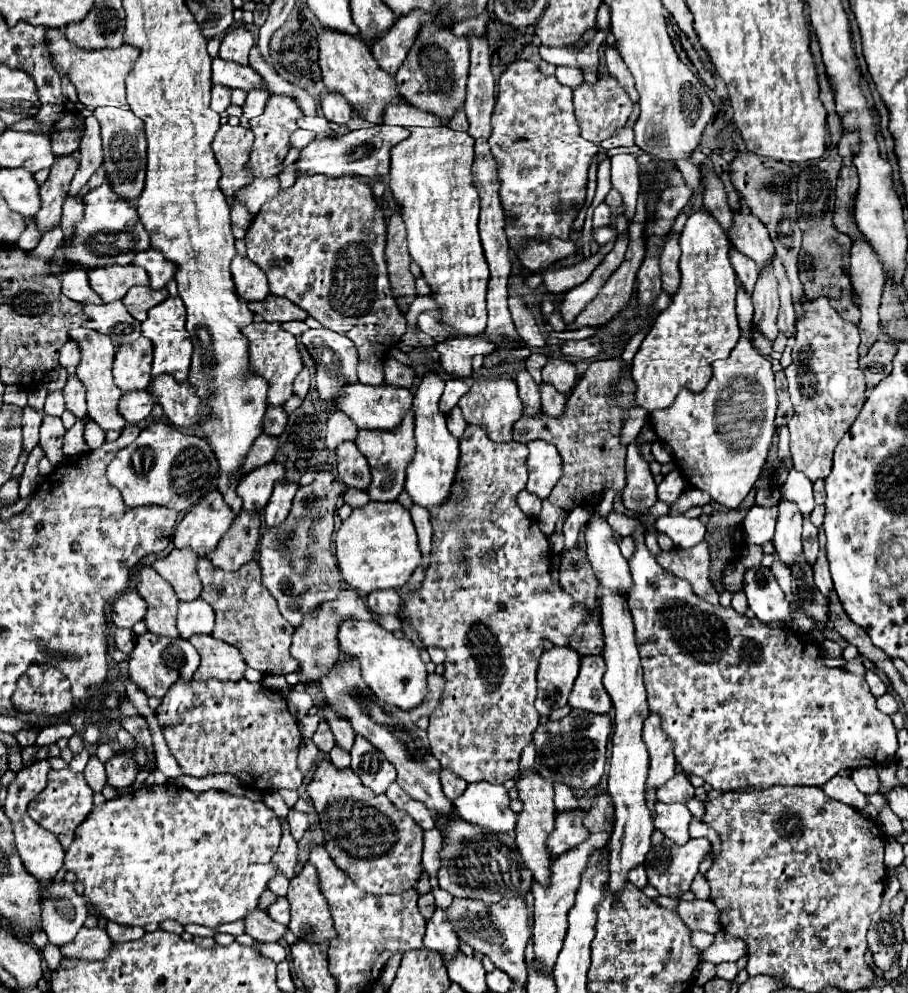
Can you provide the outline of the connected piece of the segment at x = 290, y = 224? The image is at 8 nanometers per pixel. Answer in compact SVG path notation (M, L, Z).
M307 175L307 177L299 177L293 187L289 187L285 191L279 191L277 197L267 201L261 207L261 211L255 215L251 227L247 229L247 235L245 235L247 257L263 269L263 273L269 279L269 291L273 295L281 295L281 297L291 299L301 309L305 309L313 319L317 319L323 327L327 327L327 329L331 329L331 331L335 331L339 335L347 335L355 343L357 353L359 353L359 373L357 375L359 375L359 383L365 383L365 385L385 385L385 375L383 375L385 359L387 359L389 351L407 333L407 321L401 315L401 311L397 309L395 299L391 299L391 285L389 285L389 279L387 279L387 265L385 265L385 229L387 229L385 227L385 217L383 217L381 209L375 203L375 197L371 193L371 187L369 187L367 179L359 179L357 175L343 175L339 179L327 179L327 175Z

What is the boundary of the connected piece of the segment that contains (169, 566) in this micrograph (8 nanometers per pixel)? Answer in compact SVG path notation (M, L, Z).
M183 547L173 549L167 557L153 563L153 569L173 585L179 601L193 601L201 593L201 581L195 571L197 555Z

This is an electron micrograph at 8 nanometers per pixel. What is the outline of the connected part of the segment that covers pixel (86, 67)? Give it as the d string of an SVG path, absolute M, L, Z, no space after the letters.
M47 29L47 45L51 53L51 61L61 75L67 75L77 89L79 101L89 107L127 107L125 101L125 77L129 75L135 59L139 57L139 49L131 45L123 45L119 49L101 49L101 51L85 51L67 41L61 29Z

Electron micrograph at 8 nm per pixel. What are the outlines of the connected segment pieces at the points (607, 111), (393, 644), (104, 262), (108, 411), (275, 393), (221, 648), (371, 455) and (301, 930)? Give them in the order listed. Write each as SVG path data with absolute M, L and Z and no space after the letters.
M611 75L599 77L597 85L593 85L593 87L583 83L579 89L575 89L573 105L575 105L575 117L577 117L583 139L593 141L593 143L601 143L601 141L617 135L617 131L625 127L625 123L631 115L631 109L633 109L631 99L627 97L627 93L619 87L619 83Z
M347 619L339 627L339 647L347 655L353 655L361 665L361 675L373 695L389 705L395 705L403 711L419 707L429 695L425 663L419 657L419 649L409 639L397 639L391 631L383 629L377 621L357 621Z
M107 183L89 191L83 201L85 201L85 219L75 229L75 237L71 239L71 249L67 251L67 261L83 265L87 269L109 267L117 263L115 257L119 253L139 253L151 247L149 235L143 223L139 221L135 207L129 205L119 195L115 195Z
M83 327L69 331L69 337L75 339L81 347L81 363L77 365L77 377L87 387L87 417L93 419L103 431L109 431L109 429L121 431L127 425L127 421L119 415L117 405L119 405L119 399L123 393L115 387L115 381L111 375L111 365L115 359L115 345L111 343L111 339L107 335L101 335L97 331L83 329Z
M267 321L251 323L251 325L243 327L241 333L249 339L249 357L251 357L253 371L269 381L267 403L269 405L283 405L291 397L291 393L293 393L291 391L293 379L303 369L303 359L301 359L295 335L287 333L281 327L281 323L267 323Z
M193 635L189 643L197 649L201 655L201 665L195 671L195 681L207 681L207 679L229 679L239 681L245 675L247 663L243 661L243 655L239 649L225 641L217 641L211 635Z
M409 411L401 425L395 431L359 431L355 445L367 457L373 473L371 487L367 489L373 501L395 501L403 491L405 469L415 457L415 439L413 439L413 411Z
M305 863L303 871L291 879L287 901L291 905L289 929L297 939L323 943L335 937L329 903L319 887L319 877L311 863Z

